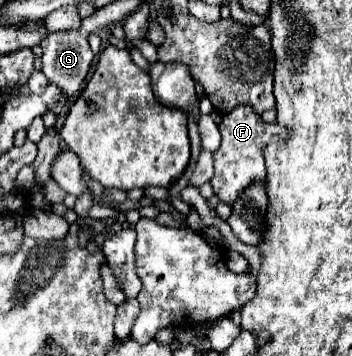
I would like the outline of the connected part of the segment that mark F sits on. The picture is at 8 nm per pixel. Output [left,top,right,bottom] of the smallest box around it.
[210,106,286,204]

